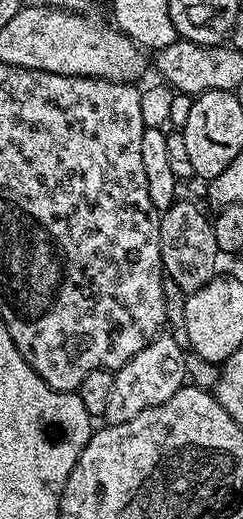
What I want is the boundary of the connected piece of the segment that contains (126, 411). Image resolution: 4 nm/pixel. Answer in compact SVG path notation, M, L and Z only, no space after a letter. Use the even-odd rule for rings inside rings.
M158 335L122 369L116 370L113 373L111 396L103 418L104 424L131 423L135 415L143 415L143 411L159 407L159 403L167 403L167 399L171 399L171 395L175 395L175 391L179 391L186 384L185 353L186 350L179 343L175 343L172 335Z

